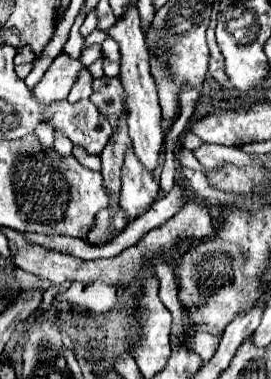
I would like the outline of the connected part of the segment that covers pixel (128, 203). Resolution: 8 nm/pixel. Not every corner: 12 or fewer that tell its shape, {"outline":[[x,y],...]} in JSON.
{"outline":[[126,153],[120,209],[132,223],[156,201],[158,183]]}

